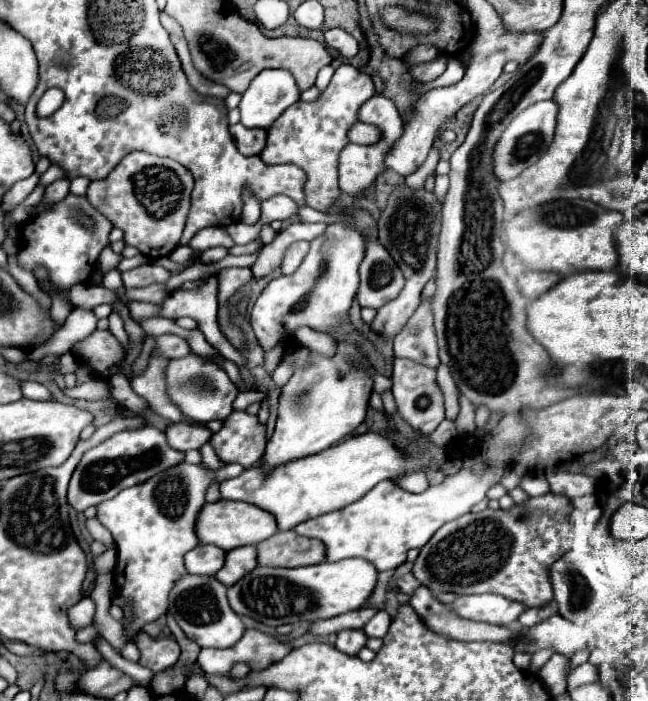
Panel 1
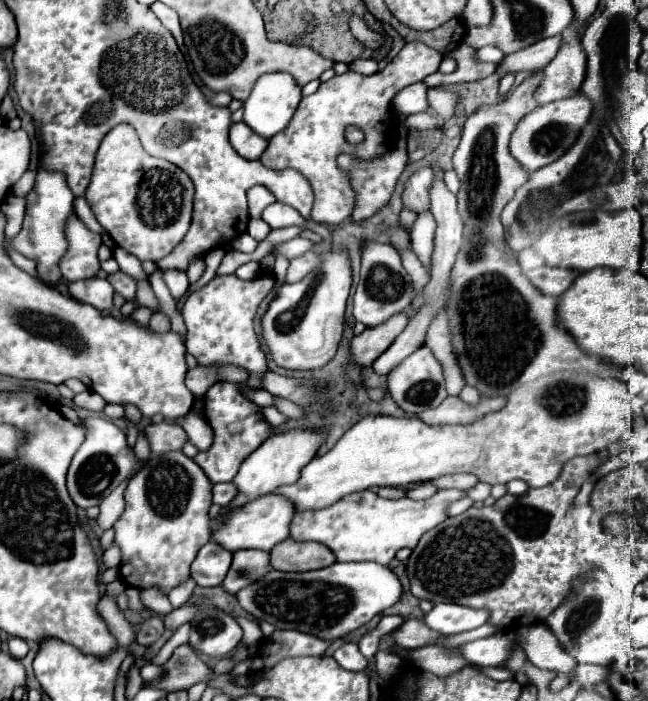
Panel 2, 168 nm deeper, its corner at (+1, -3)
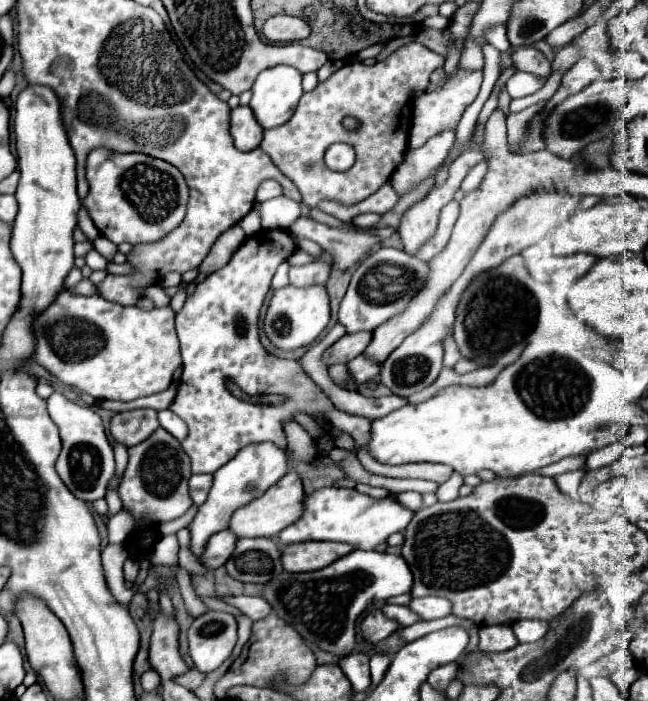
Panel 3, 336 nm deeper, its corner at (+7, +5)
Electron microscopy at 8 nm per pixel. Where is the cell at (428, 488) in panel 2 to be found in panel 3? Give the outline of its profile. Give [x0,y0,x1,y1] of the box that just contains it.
[396,491,422,511]

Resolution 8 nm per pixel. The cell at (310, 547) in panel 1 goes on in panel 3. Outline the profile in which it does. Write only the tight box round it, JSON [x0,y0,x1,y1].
[280,541,352,573]

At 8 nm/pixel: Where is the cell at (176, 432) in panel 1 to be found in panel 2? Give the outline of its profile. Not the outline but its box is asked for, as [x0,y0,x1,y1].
[144,421,188,455]

